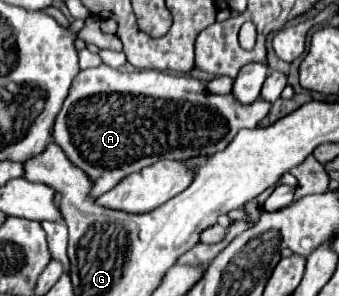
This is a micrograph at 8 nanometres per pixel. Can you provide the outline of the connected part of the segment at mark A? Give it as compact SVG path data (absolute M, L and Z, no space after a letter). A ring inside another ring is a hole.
M107 65L79 71L67 101L53 125L53 141L65 151L67 159L79 169L87 171L87 177L95 181L91 197L99 197L113 189L123 177L141 171L143 167L159 159L189 159L195 155L215 155L223 151L241 129L253 129L269 113L271 105L257 99L251 105L241 105L233 95L211 95L205 91L205 83L187 75L169 75L163 71L117 71Z

